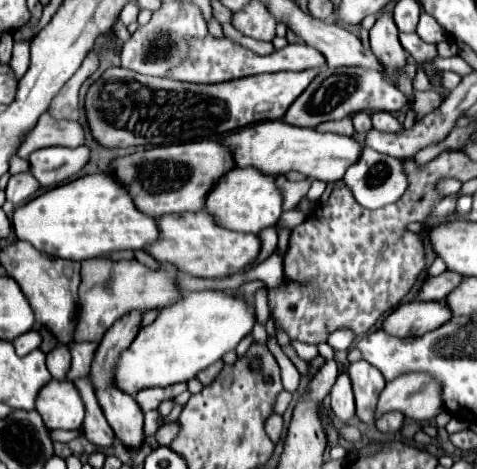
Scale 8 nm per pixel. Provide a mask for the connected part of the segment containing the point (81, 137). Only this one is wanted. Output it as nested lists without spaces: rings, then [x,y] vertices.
[[[45,111],[37,125],[23,137],[21,147],[17,149],[17,155],[21,159],[27,159],[33,151],[43,147],[79,147],[85,141],[85,127],[77,121],[63,121],[55,119]]]

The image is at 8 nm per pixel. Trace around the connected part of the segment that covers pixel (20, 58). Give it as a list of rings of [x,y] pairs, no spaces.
[[[17,41],[13,47],[13,57],[11,57],[11,69],[15,77],[23,77],[23,73],[29,67],[29,41]]]

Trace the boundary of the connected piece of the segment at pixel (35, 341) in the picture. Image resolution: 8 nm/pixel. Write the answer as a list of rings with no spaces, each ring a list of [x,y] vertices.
[[[31,329],[31,331],[15,337],[11,343],[13,343],[17,355],[27,355],[27,353],[31,353],[33,349],[37,349],[41,345],[41,335],[39,335],[39,331]]]

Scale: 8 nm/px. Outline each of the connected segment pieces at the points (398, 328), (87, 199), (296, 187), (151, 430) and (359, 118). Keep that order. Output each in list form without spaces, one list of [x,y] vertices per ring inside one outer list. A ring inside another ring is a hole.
[[[411,301],[393,309],[381,329],[393,337],[419,337],[449,321],[451,311],[439,301]]]
[[[107,173],[85,175],[45,191],[43,195],[17,207],[11,223],[19,239],[29,241],[47,255],[71,261],[101,257],[121,249],[137,251],[159,237],[157,221],[137,211],[125,187]]]
[[[283,175],[275,177],[275,183],[283,195],[283,211],[289,211],[289,209],[295,209],[297,203],[301,201],[301,197],[309,191],[309,185],[311,181],[305,179],[305,181],[299,181],[299,183],[293,183],[289,179],[285,179]]]
[[[157,409],[145,413],[145,435],[147,437],[149,435],[155,435],[157,429],[163,427],[163,425],[165,425],[165,417],[161,417],[161,413]]]
[[[357,113],[353,115],[353,127],[355,127],[355,133],[367,133],[371,129],[371,119],[367,113]]]

